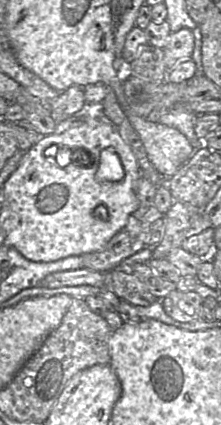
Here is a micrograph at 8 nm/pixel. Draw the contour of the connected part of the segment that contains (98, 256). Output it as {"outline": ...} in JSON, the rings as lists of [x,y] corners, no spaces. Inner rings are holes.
{"outline":[[[153,205],[139,207],[102,250],[82,254],[82,268],[107,273],[119,267],[125,259],[148,246],[150,227],[162,217]]]}

